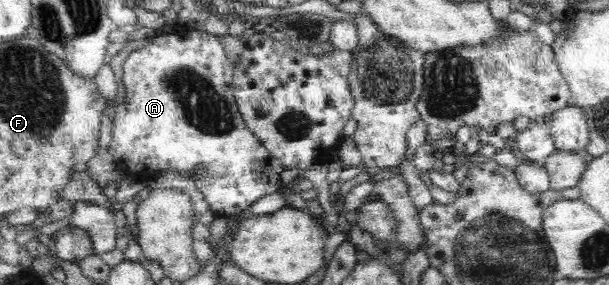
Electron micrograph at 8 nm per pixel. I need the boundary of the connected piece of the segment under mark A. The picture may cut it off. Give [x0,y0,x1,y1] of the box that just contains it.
[108,28,286,218]

